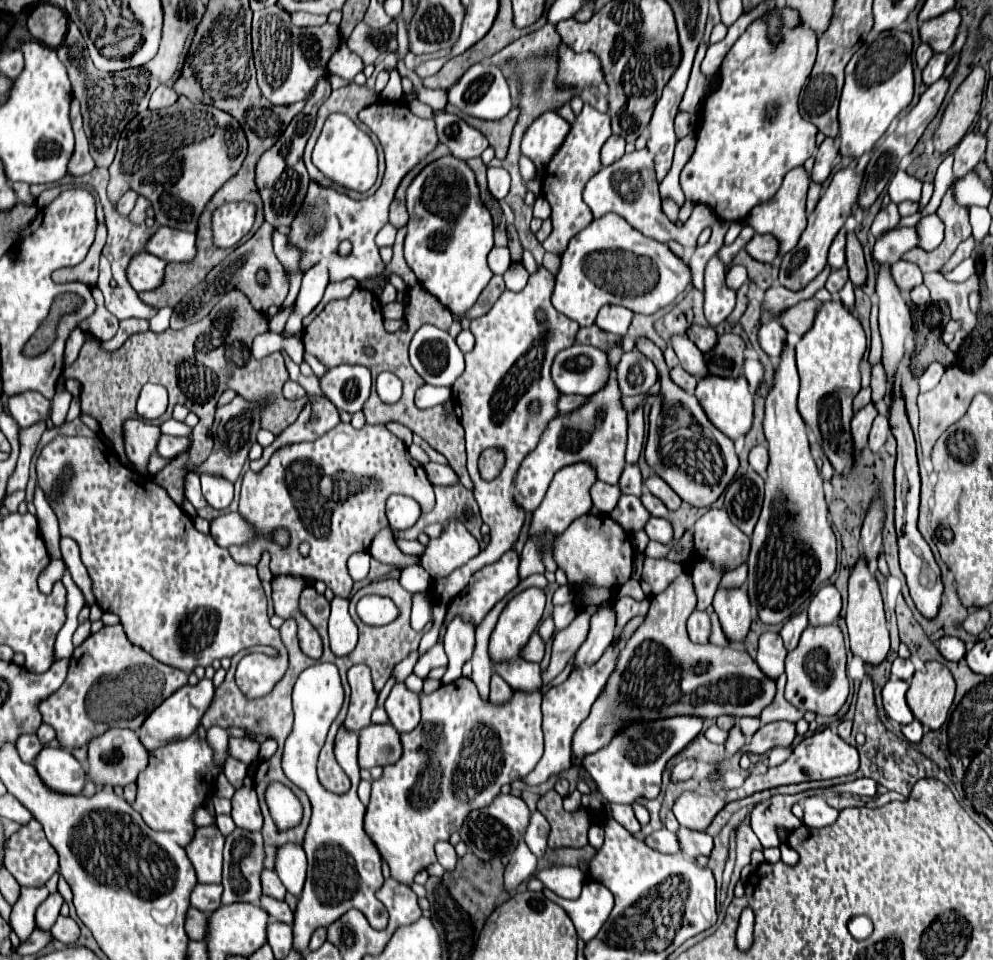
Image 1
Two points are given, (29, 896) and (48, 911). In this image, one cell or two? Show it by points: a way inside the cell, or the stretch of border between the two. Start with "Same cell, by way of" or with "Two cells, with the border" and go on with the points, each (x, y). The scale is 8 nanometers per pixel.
Two cells, with the border (37, 926), (35, 920), (36, 911), (50, 894)

